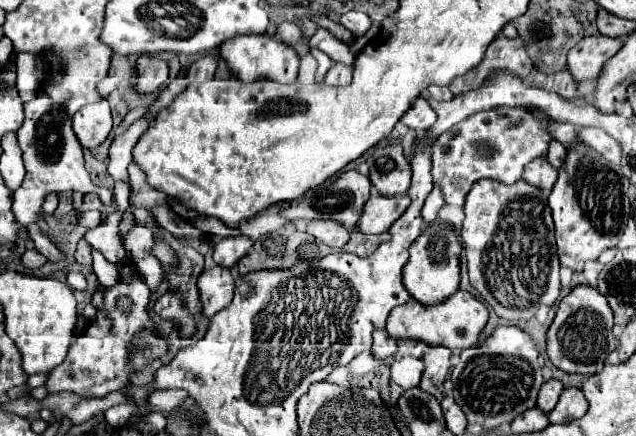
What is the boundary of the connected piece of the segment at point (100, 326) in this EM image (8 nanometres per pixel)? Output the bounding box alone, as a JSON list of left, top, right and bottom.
[46,273,168,399]

